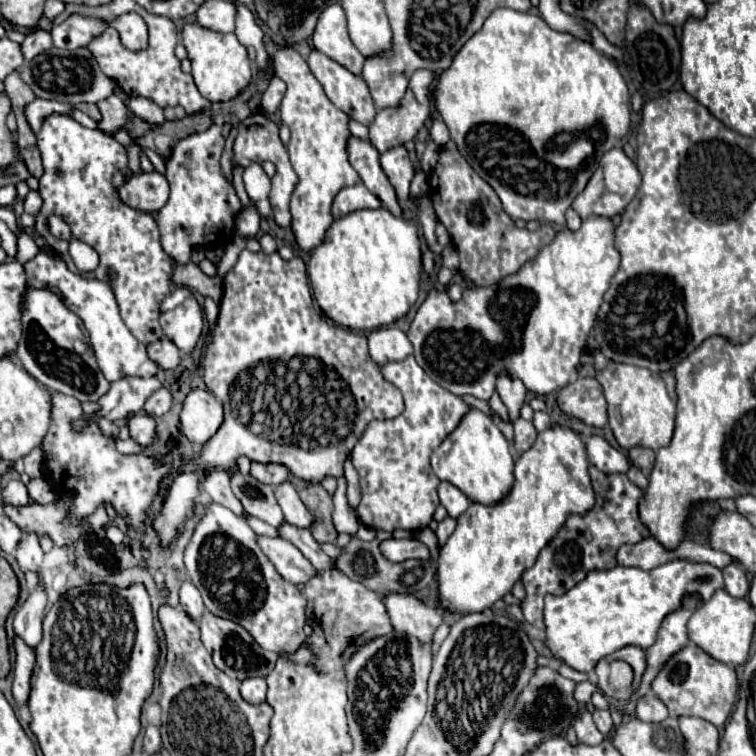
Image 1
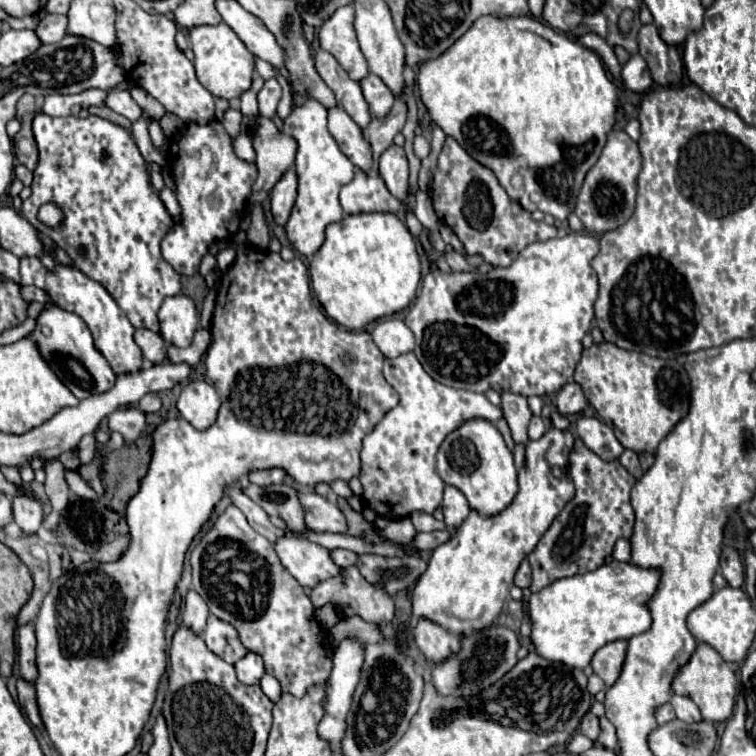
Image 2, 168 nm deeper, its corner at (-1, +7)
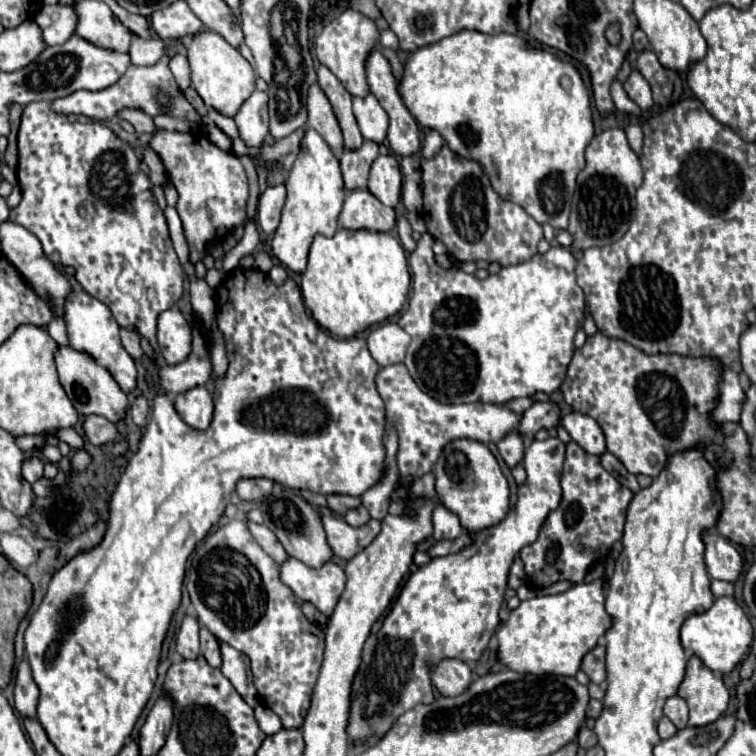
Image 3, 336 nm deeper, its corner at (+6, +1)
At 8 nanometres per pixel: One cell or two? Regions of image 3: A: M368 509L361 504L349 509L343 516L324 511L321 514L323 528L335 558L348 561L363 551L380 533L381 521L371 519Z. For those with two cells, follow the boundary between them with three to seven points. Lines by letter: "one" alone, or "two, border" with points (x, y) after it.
A: two, border (343, 516), (353, 526), (358, 526), (370, 520)

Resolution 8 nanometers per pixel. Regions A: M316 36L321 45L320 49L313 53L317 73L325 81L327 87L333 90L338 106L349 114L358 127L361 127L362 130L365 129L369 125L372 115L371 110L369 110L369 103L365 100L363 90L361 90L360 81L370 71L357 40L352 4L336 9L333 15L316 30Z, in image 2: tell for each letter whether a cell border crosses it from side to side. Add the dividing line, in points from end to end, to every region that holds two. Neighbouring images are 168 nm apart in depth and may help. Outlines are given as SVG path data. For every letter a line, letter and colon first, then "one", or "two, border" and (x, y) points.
A: two, border (320, 48), (326, 50), (352, 78), (359, 81)

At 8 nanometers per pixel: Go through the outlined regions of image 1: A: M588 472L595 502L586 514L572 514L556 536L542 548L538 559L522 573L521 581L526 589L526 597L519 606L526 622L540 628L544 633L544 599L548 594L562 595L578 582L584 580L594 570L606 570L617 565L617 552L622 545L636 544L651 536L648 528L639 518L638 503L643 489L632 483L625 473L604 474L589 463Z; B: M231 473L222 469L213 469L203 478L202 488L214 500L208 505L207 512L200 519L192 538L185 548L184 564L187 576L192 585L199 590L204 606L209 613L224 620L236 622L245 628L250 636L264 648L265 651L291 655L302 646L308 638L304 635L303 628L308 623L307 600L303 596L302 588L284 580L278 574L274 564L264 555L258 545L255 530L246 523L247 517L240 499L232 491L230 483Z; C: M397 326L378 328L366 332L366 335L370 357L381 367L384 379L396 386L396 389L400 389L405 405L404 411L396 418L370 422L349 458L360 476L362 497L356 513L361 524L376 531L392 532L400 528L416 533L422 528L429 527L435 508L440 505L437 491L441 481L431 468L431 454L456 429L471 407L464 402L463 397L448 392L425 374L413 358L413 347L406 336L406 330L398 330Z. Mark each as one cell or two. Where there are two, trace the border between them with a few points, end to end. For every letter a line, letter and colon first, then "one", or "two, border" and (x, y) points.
A: one
B: two, border (214, 502), (229, 509), (244, 517)
C: two, border (412, 355), (408, 355), (399, 361), (388, 361), (380, 366)

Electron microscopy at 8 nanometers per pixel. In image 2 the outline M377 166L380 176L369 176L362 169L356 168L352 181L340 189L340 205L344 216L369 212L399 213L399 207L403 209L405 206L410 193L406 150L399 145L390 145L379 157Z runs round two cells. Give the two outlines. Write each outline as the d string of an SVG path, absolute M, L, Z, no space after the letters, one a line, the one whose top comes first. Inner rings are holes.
M390 145L379 157L377 166L378 173L385 180L390 194L405 206L407 196L410 193L406 150L403 150L403 147L399 145Z
M358 168L352 181L340 189L340 205L344 216L369 212L399 213L399 207L404 207L390 194L382 177L369 176Z

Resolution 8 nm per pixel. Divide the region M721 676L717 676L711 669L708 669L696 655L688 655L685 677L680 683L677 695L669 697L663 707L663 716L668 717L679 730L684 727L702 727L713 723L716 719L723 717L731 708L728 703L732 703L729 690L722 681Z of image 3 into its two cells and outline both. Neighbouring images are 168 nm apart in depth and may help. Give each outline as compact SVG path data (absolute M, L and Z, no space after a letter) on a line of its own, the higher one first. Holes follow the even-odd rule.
M688 655L685 677L677 695L686 700L689 727L706 726L730 711L728 703L732 703L732 699L722 680L699 657Z
M679 695L669 697L663 707L663 716L668 717L679 730L684 729L684 727L688 726L689 719L689 709L686 700L679 697Z

